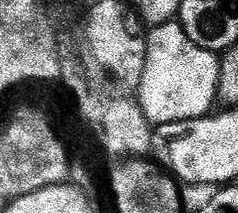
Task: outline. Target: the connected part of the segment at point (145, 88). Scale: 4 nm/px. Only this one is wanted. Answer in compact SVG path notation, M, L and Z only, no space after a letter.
M178 20L156 25L150 32L145 37L147 55L141 62L141 72L137 77L137 104L143 109L147 120L152 126L158 127L171 125L174 121L186 123L208 116L216 108L214 105L217 105L219 96L220 58L193 43Z

